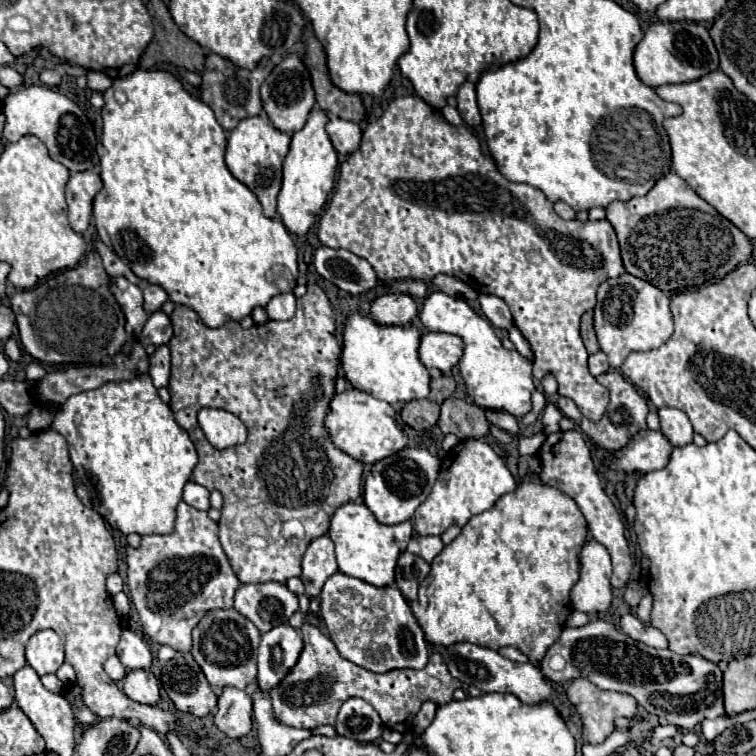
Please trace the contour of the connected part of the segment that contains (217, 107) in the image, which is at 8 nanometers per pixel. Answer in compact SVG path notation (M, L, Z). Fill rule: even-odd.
M209 54L207 56L207 64L205 64L205 72L203 72L203 86L199 88L199 98L211 106L211 110L215 112L217 122L225 128L225 130L233 130L241 120L249 118L249 116L257 116L263 110L261 104L261 96L259 96L259 86L263 84L265 76L271 70L271 62L267 62L267 66L259 66L255 70L245 70L235 66L231 60L225 60L217 54Z

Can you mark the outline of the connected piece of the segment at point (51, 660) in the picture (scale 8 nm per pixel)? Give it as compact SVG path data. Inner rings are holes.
M41 630L31 636L31 640L25 646L27 664L39 674L51 674L57 672L57 668L63 664L63 646L61 638L53 630Z

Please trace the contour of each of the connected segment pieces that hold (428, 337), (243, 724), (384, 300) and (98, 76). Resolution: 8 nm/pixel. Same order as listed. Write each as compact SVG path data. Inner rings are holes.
M427 332L421 338L419 356L427 368L449 372L463 356L463 340L459 340L459 336L443 332Z
M223 688L217 704L215 724L229 738L241 738L251 730L253 700L245 690Z
M383 294L371 304L371 314L379 324L409 324L417 316L417 304L411 294Z
M87 72L87 88L93 92L105 92L111 86L111 78L103 72Z

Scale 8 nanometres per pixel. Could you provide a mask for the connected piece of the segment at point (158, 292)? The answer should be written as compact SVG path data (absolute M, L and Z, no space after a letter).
M145 284L143 286L143 298L145 298L145 310L151 314L155 310L161 310L161 306L167 302L167 292L157 284Z

